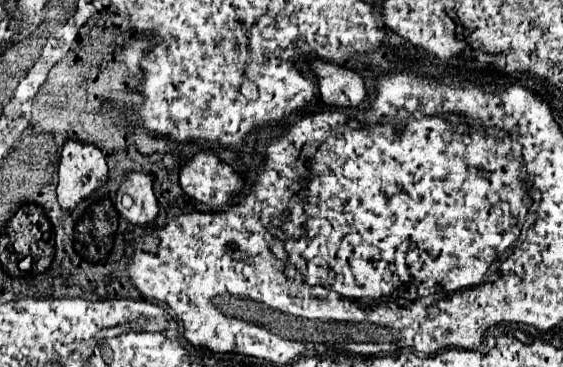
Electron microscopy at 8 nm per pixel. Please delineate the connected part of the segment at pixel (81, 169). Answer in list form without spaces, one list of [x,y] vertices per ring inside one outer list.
[[[68,138],[60,154],[58,176],[58,202],[70,212],[104,182],[104,154],[94,144],[82,144],[80,140]]]

